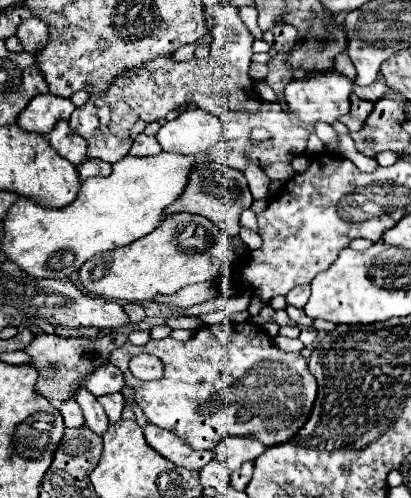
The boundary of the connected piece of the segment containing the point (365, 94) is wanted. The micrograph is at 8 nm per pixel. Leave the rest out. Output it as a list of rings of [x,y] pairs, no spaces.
[[[380,76],[376,82],[372,82],[370,86],[354,86],[354,94],[356,94],[358,98],[370,100],[370,102],[380,100],[386,92],[388,92],[388,88],[386,88],[386,82],[382,80],[382,76]]]

